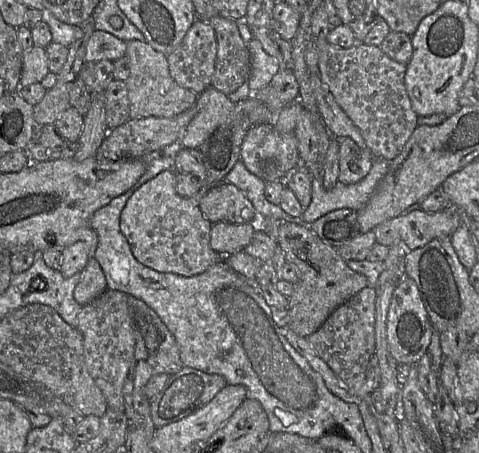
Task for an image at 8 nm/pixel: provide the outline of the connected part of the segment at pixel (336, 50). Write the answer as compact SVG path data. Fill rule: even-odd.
M317 38L313 44L318 51L322 81L359 130L373 156L389 161L397 157L419 125L405 87L406 65L388 57L378 46L360 43L341 48Z

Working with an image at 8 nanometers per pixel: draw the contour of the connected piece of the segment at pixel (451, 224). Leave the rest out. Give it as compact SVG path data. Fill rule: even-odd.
M452 205L441 212L410 210L383 221L373 232L379 244L390 248L395 241L402 240L408 250L413 250L443 236L449 236L453 245L452 234L461 224L458 211Z

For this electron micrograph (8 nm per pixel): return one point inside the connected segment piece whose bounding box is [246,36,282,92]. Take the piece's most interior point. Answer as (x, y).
(264, 67)

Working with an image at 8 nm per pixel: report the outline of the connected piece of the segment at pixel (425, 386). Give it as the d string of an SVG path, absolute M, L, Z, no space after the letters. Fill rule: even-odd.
M434 330L427 352L417 363L420 387L433 402L439 389L439 371L444 357L440 333Z

